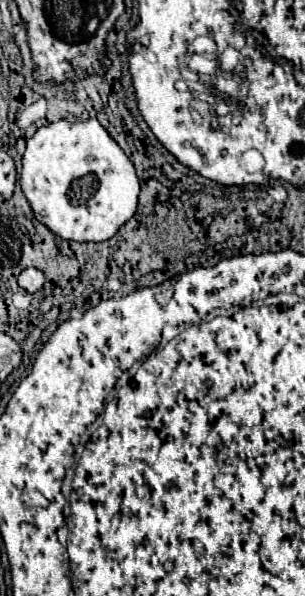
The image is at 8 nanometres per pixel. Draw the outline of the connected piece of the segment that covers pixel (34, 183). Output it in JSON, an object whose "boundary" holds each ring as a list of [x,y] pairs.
{"boundary":[[[97,118],[57,120],[41,126],[27,140],[19,178],[37,220],[65,240],[109,240],[137,210],[135,168]]]}

